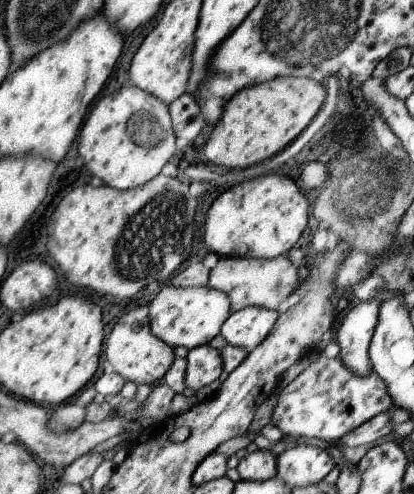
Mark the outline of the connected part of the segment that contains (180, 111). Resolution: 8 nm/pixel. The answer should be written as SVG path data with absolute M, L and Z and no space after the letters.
M188 92L176 98L168 108L175 132L176 150L182 150L185 146L190 146L190 142L202 132L205 126L204 116L195 98Z

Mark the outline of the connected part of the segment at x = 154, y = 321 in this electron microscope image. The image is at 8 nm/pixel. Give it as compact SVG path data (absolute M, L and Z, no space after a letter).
M162 285L156 298L150 302L149 323L152 334L174 349L184 346L192 350L197 346L208 345L220 334L222 325L231 315L231 302L227 294L206 287L182 288Z

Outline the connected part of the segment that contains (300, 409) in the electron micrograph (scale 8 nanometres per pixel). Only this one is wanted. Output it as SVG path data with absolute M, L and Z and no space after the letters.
M322 354L280 392L272 410L271 424L278 426L284 436L320 438L332 443L377 414L388 411L392 405L386 382L378 374L354 376L339 356L330 359Z

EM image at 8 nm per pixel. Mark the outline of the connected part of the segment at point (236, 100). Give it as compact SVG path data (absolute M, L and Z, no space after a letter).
M278 76L274 80L242 88L228 100L220 120L216 123L204 154L219 169L236 170L264 162L286 148L305 128L326 98L323 83L296 76Z

